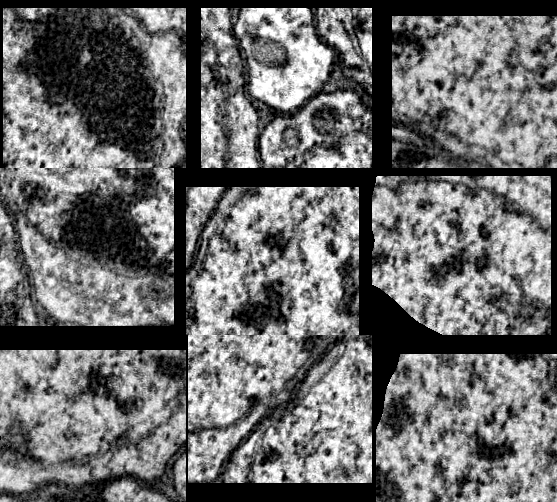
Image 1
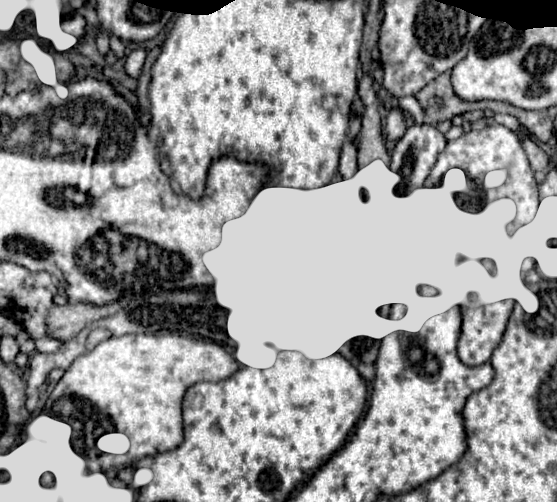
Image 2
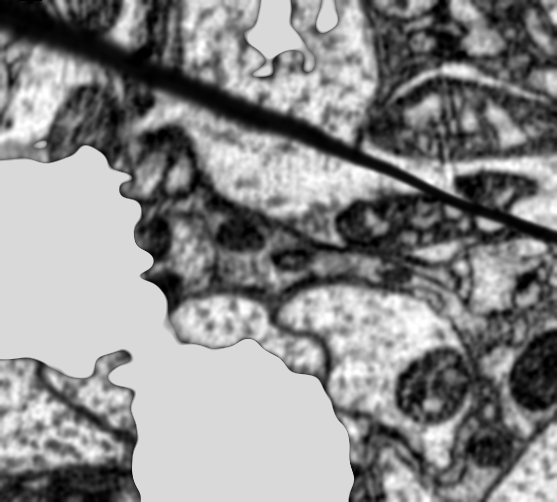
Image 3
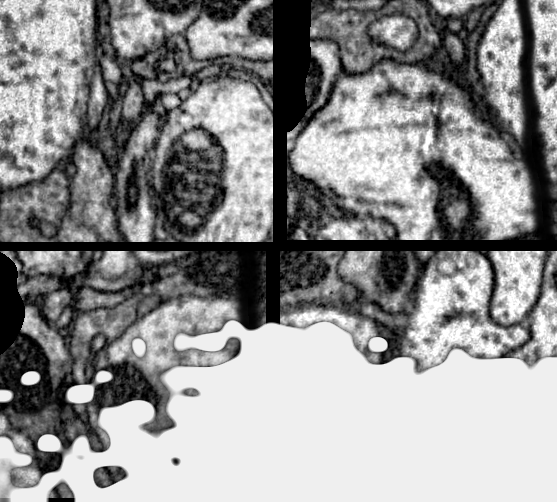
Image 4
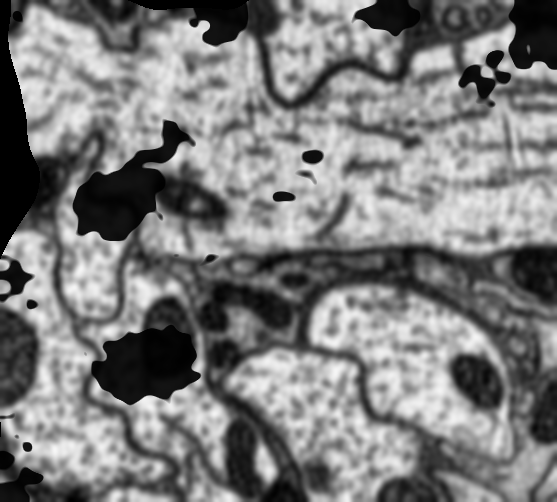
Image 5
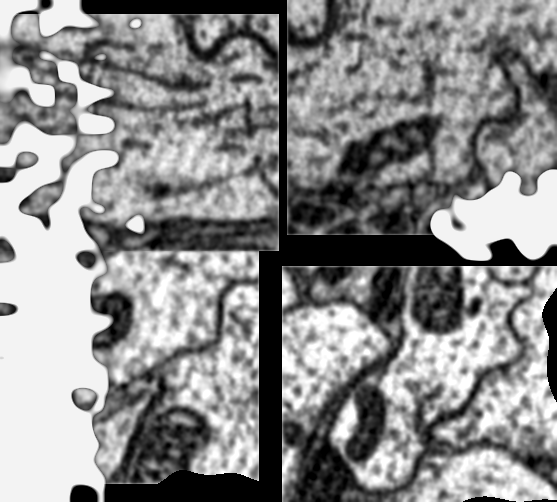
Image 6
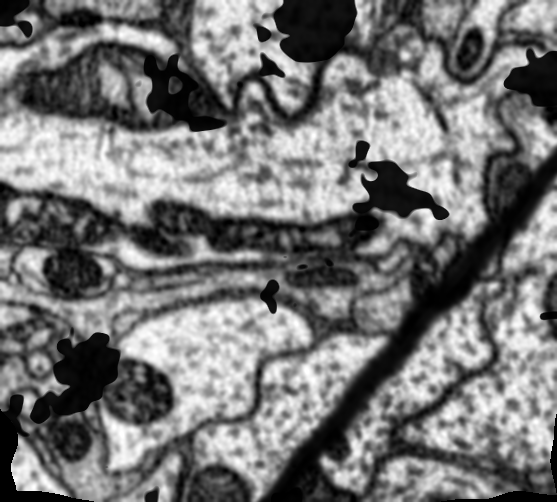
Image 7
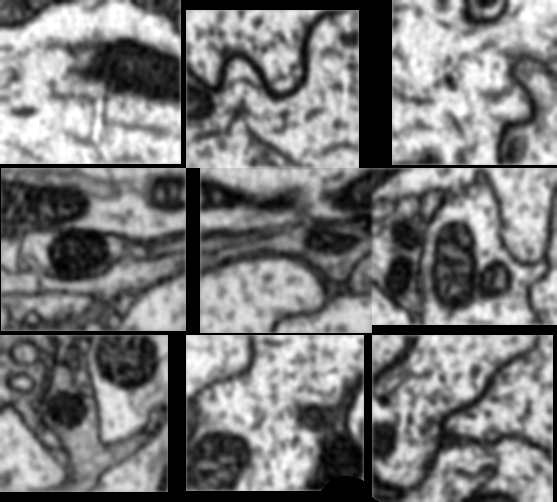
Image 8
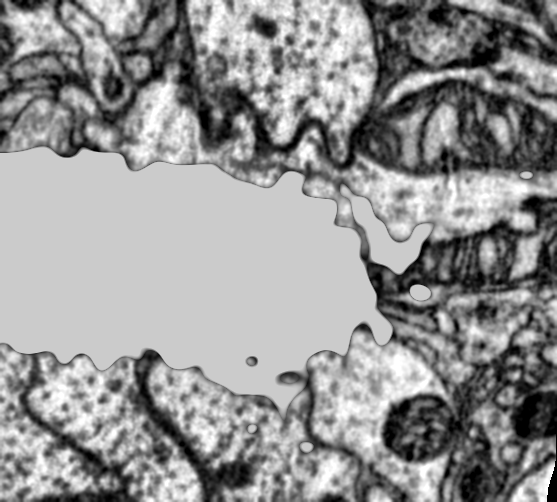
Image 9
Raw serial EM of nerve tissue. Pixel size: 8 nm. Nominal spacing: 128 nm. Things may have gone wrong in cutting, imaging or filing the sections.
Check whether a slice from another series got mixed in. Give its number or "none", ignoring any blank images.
1

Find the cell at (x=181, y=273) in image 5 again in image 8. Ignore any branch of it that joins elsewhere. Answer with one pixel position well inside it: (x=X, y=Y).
(x=431, y=202)

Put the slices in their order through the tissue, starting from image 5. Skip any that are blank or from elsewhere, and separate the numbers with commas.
5, 6, 8, 7, 9, 3, 2, 4

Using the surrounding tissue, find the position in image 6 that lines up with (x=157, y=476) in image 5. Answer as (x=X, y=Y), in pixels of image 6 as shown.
(x=456, y=436)

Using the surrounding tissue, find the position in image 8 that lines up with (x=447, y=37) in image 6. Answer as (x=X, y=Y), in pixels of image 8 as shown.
(x=470, y=57)

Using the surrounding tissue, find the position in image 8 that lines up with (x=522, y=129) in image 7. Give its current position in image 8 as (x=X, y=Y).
(x=527, y=83)

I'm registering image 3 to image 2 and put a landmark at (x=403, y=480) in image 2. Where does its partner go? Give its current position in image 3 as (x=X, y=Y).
(x=109, y=415)

